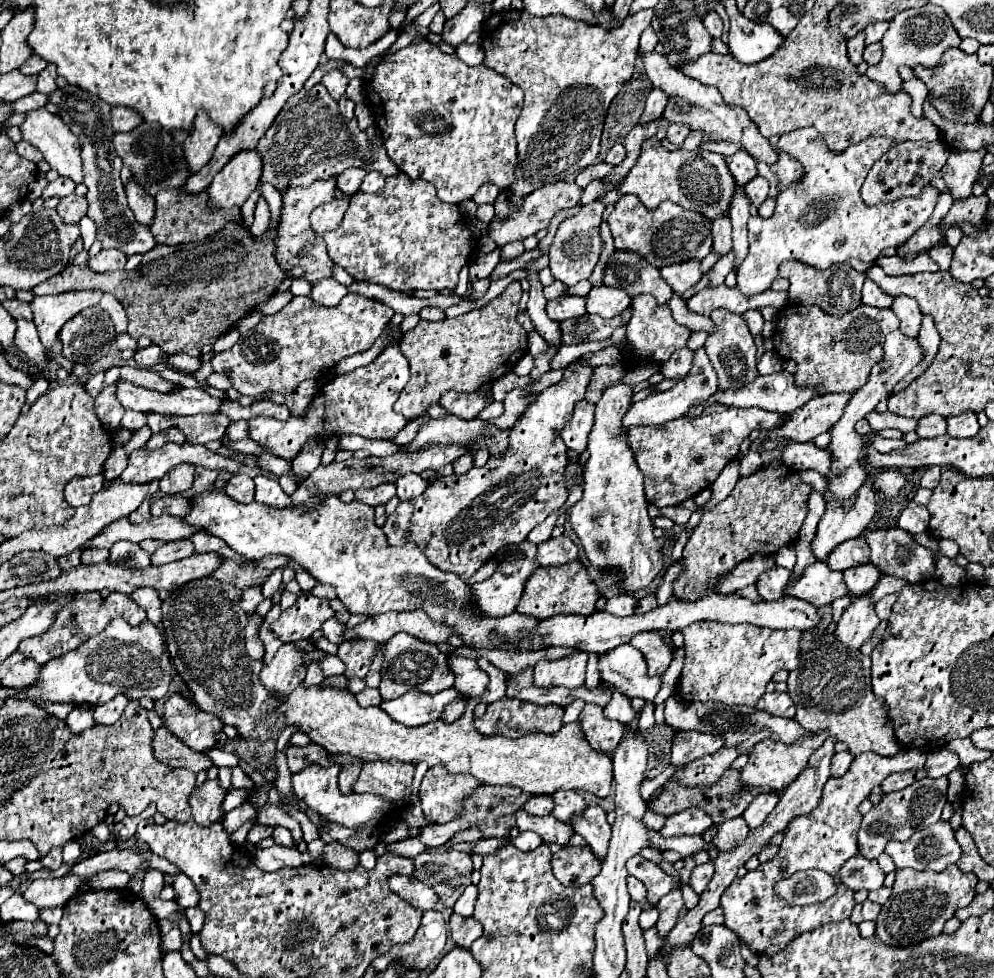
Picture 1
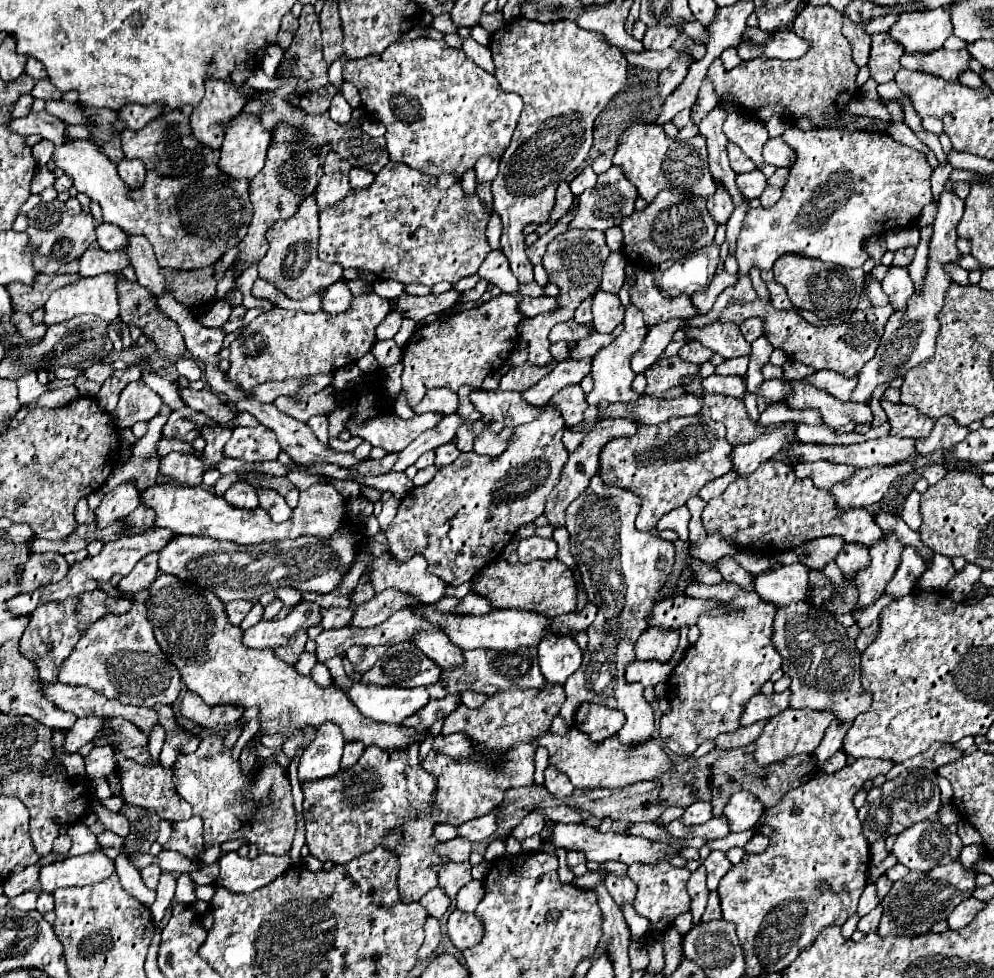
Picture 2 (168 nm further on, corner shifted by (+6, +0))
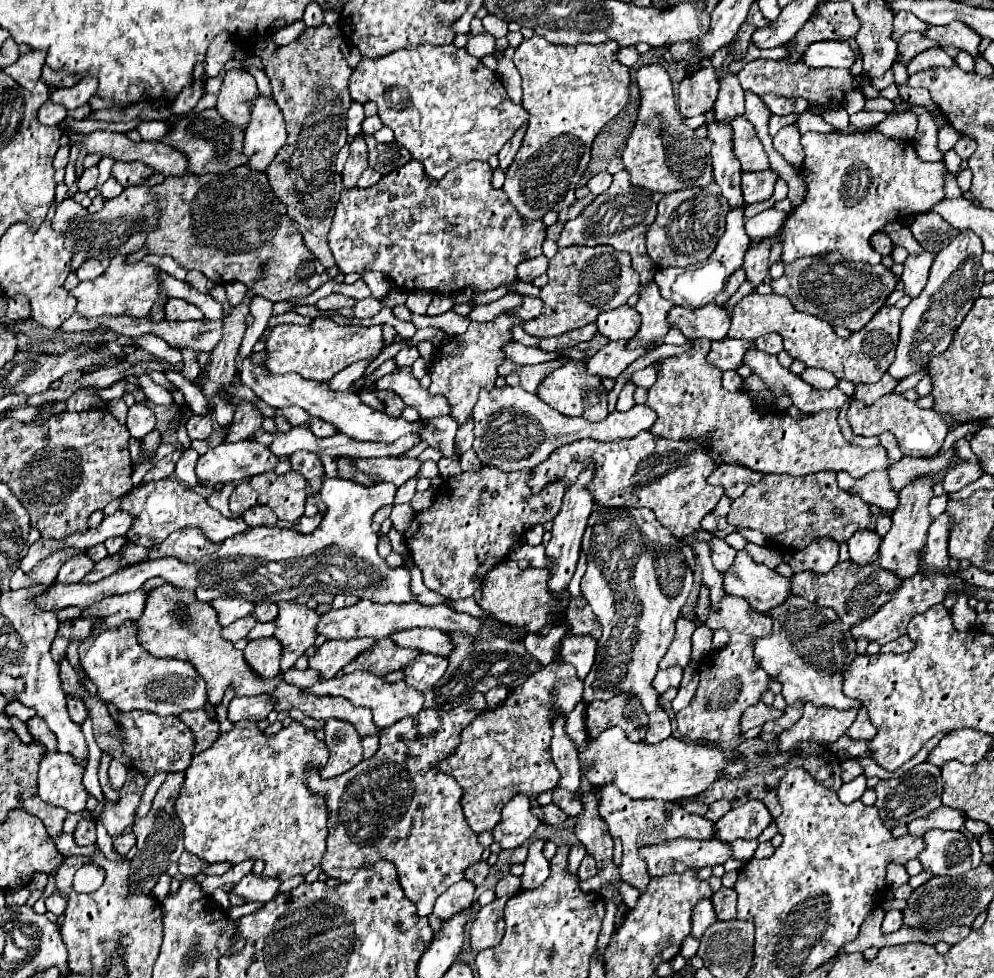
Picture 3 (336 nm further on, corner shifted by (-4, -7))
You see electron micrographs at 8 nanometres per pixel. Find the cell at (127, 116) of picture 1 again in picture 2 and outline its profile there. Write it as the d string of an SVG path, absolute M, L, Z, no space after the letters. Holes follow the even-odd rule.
M129 104L119 110L119 118L127 122L127 128L141 130L147 122L161 116L161 106L141 106L141 104Z

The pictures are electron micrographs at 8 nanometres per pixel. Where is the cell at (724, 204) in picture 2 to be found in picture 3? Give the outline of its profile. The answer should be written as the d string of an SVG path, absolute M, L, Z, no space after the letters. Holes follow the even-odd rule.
M709 125L709 139L713 141L713 175L715 183L721 187L723 197L731 209L743 207L741 193L741 165L733 155L733 131L729 125Z

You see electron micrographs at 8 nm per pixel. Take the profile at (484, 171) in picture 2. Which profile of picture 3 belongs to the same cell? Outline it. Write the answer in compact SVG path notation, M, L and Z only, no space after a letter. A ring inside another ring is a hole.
M523 125L523 129L519 129L519 133L511 139L511 141L507 141L507 145L503 145L503 149L499 151L499 169L501 171L507 171L509 169L509 165L513 163L513 159L515 159L515 153L519 151L519 147L521 147L521 139L523 139L523 135L525 135L525 129L527 129L527 125Z

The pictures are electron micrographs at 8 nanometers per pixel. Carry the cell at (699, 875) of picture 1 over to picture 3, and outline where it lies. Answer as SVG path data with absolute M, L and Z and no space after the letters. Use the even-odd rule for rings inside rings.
M701 899L695 907L693 907L693 931L691 935L695 939L701 939L701 935L705 933L707 927L711 927L713 923L717 921L715 917L715 911L713 911L713 905L711 905L711 899Z

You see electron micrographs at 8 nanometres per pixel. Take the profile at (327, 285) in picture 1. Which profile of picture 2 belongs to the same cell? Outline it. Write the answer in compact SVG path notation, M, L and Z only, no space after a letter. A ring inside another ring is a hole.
M335 282L333 286L329 286L327 296L323 298L323 310L325 312L331 312L331 314L345 312L345 310L349 310L351 302L353 302L353 294L347 288L347 284Z

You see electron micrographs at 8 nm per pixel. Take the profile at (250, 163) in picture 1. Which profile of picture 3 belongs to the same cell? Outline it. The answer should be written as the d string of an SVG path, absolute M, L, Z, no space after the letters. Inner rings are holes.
M257 97L251 107L251 119L243 139L243 155L247 157L247 167L265 171L279 153L279 147L285 143L285 137L287 133L281 109L275 105L275 101Z

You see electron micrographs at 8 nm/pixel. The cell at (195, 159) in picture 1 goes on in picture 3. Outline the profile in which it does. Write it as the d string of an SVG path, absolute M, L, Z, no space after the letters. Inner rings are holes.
M229 71L223 79L215 109L229 125L243 129L257 95L255 79L249 71Z

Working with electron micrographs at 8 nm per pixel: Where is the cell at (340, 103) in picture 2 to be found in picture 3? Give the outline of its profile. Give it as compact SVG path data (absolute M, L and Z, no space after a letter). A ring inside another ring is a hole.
M353 103L347 111L347 133L351 137L359 135L361 133L361 123L365 119L365 113L363 113L363 105L361 103Z

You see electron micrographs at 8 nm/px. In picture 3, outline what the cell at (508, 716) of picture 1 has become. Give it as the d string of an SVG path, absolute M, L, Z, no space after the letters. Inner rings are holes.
M551 661L539 673L531 675L523 685L511 689L507 699L495 707L479 713L461 733L457 749L437 761L437 771L451 775L463 787L465 821L475 835L491 831L501 819L501 809L515 797L537 797L543 791L557 787L559 773L551 761L551 715L567 715L583 693L583 681L577 679L575 667L563 661Z

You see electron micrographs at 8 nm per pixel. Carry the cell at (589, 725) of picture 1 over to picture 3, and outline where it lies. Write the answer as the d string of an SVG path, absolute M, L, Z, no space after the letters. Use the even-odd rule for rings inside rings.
M613 697L611 701L593 701L587 705L587 733L595 739L603 729L621 727L629 741L643 741L647 715L635 697Z

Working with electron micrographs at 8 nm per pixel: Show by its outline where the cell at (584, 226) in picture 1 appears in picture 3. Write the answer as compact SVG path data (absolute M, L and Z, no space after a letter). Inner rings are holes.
M611 245L563 247L549 261L547 277L549 283L541 289L541 299L545 303L543 317L523 325L525 333L535 337L555 337L563 335L567 329L579 329L587 323L595 323L599 313L625 305L627 299L639 291L639 275L631 269L631 257Z

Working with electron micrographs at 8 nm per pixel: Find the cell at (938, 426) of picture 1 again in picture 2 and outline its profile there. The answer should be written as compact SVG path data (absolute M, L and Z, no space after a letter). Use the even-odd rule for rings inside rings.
M881 396L881 406L887 412L891 434L899 438L927 438L933 430L933 420L907 404L891 404Z

